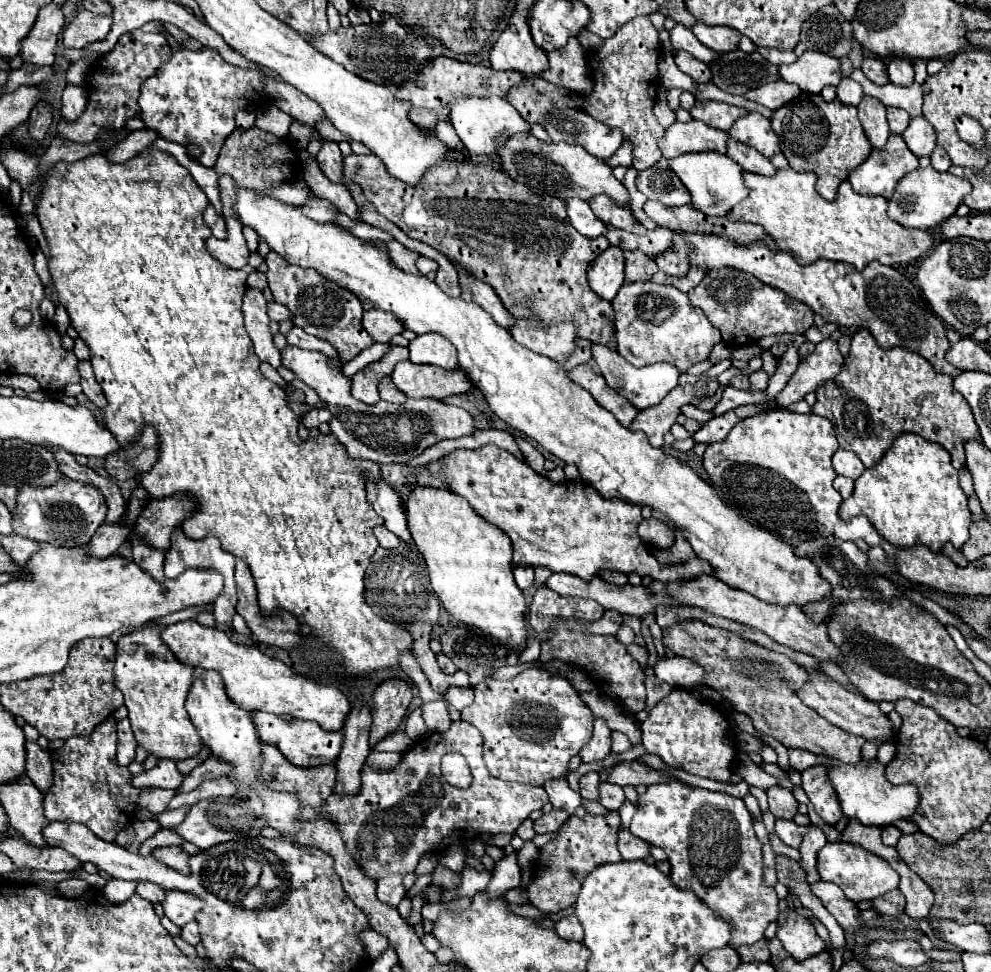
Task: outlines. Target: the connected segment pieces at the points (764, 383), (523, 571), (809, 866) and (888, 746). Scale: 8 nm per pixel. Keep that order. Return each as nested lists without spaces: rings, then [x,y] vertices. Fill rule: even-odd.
[[[760,369],[752,373],[750,376],[750,383],[751,383],[750,391],[765,390],[768,386],[768,380],[769,380],[769,376],[763,369]],[[754,375],[757,375],[757,376],[754,376]],[[757,377],[762,377],[762,379],[759,380]]]
[[[529,565],[527,567],[515,567],[513,573],[515,573],[515,583],[521,591],[533,587],[533,567],[529,567]]]
[[[809,825],[809,831],[799,847],[801,851],[801,867],[805,869],[807,873],[807,881],[809,883],[815,883],[819,881],[819,873],[817,873],[817,851],[827,843],[823,831],[815,825]]]
[[[884,743],[879,746],[876,757],[883,766],[886,766],[895,756],[895,751],[894,743]]]

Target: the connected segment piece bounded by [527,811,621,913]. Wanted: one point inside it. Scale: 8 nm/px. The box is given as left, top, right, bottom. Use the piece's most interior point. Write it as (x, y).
(582, 843)

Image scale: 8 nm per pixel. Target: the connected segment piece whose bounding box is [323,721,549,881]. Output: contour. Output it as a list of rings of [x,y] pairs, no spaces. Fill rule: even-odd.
[[[455,721],[445,733],[431,733],[429,737],[413,743],[399,759],[399,763],[389,769],[377,769],[371,765],[363,765],[361,769],[361,789],[357,795],[337,795],[333,793],[325,805],[323,815],[339,829],[341,839],[347,847],[347,853],[355,859],[359,869],[373,879],[379,881],[385,875],[405,875],[413,873],[423,853],[441,853],[447,847],[461,843],[461,839],[473,839],[483,833],[515,833],[517,827],[531,815],[531,811],[541,809],[549,799],[543,787],[527,785],[527,783],[507,783],[501,779],[495,779],[489,775],[485,763],[483,763],[483,737],[481,733],[465,723]],[[449,751],[461,753],[473,773],[473,785],[471,789],[455,789],[441,777],[441,757]]]

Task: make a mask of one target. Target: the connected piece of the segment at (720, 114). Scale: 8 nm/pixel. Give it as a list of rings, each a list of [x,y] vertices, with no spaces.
[[[697,101],[697,105],[691,109],[693,119],[699,119],[721,131],[729,131],[731,125],[745,113],[747,113],[747,109],[733,107],[733,105],[727,105],[721,101]]]

